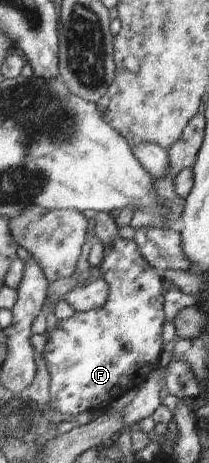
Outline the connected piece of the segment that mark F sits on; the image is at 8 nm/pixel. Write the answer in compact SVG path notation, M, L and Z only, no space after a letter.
M119 236L104 246L99 276L108 284L107 302L101 308L59 319L55 328L44 334L46 344L41 356L49 373L50 408L62 414L79 416L85 410L105 411L127 387L140 387L159 368L164 344L161 333L166 320L165 282L159 271L144 259L133 239Z

